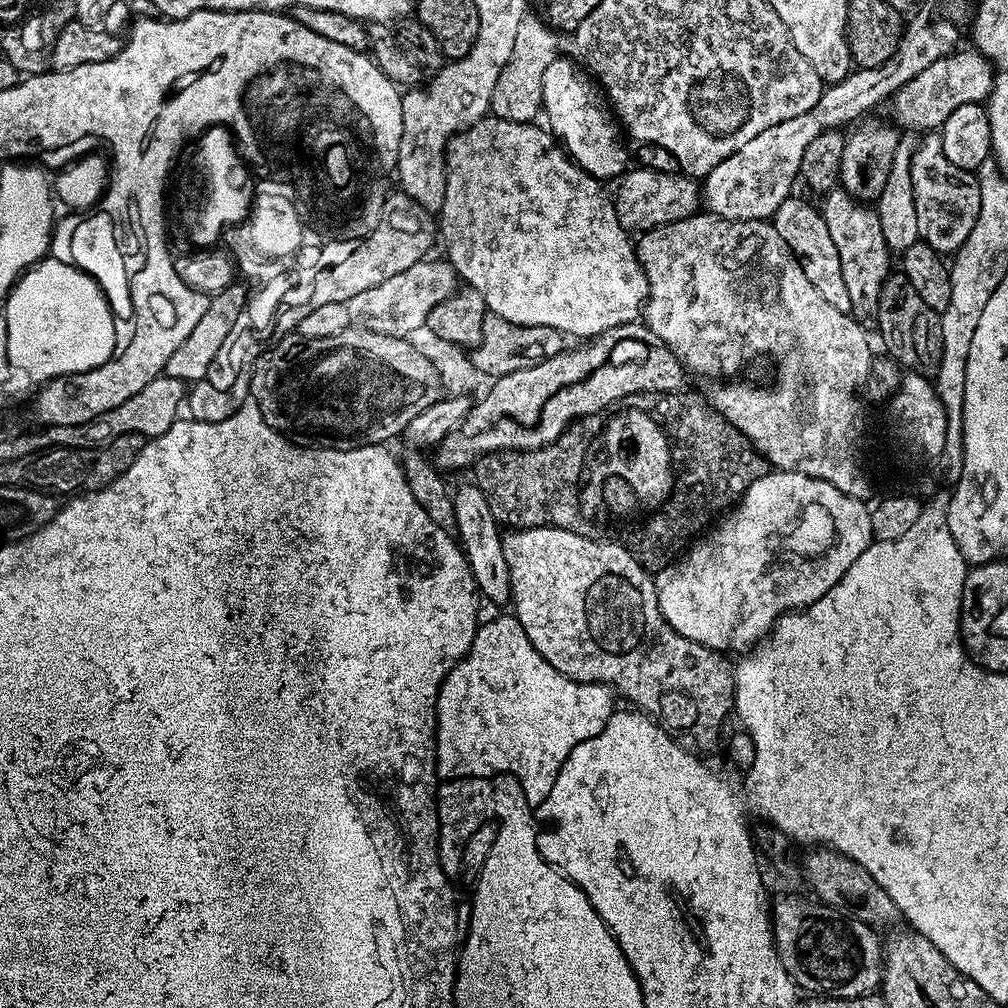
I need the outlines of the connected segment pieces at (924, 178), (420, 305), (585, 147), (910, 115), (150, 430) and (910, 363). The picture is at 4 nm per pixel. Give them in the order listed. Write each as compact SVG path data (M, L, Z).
M928 134L917 143L916 152L912 156L911 166L912 181L914 182L914 206L918 209L918 230L920 231L920 240L925 244L929 244L934 251L941 254L955 254L961 246L966 242L966 238L970 238L970 230L974 230L974 226L978 222L980 214L980 181L976 172L967 172L958 166L954 166L954 162L950 162L950 158L946 158L946 154L942 150L942 138L938 134Z
M432 259L419 260L410 266L410 270L402 270L402 274L394 274L394 278L386 278L386 282L370 286L370 290L362 290L362 294L354 294L354 298L347 302L351 323L371 332L401 338L411 337L411 332L423 329L428 323L430 310L458 287L456 270L447 259Z
M558 58L550 62L546 74L542 74L542 112L545 117L548 115L547 127L564 151L597 180L608 182L611 176L623 177L630 164L630 148L628 152L624 145L625 133L593 77L572 60Z
M975 50L952 51L948 56L938 58L936 62L931 63L926 70L910 79L910 82L906 82L892 95L890 106L893 118L891 119L901 129L912 134L928 134L933 130L939 130L944 127L946 118L950 118L950 114L958 110L958 106L987 101L988 95L992 92L993 75L992 63L982 53Z
M161 374L154 382L142 386L134 398L126 398L122 406L114 406L114 410L106 410L106 414L98 414L88 424L74 426L58 426L52 428L52 445L61 448L83 448L85 446L103 446L108 441L118 438L122 434L138 434L145 438L161 436L170 430L170 426L177 420L179 410L186 400L186 384L178 378Z
M894 272L889 275L887 282L883 284L882 294L879 295L879 310L874 318L878 322L881 331L883 348L889 356L899 362L901 367L919 373L929 378L935 377L938 366L942 360L942 326L940 313L932 310L930 306L919 297L914 286L910 285L909 278L903 272Z

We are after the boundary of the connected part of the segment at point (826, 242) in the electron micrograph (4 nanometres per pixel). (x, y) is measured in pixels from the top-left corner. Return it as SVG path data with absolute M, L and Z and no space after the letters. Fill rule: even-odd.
M792 194L782 202L774 215L774 223L782 242L790 246L802 266L802 274L810 278L814 290L834 306L834 310L851 313L850 293L846 291L846 278L842 278L842 262L838 262L838 246L834 246L834 238L830 238L830 230L826 230L824 215L814 203L807 204L799 200L798 195Z

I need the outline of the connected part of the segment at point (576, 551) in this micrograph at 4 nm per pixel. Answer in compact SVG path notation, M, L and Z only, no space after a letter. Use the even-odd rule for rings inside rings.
M518 528L502 536L506 566L510 570L511 611L518 618L526 638L564 676L583 684L611 686L625 701L636 698L650 706L652 692L662 678L676 678L672 686L692 690L698 712L714 716L731 715L734 710L734 664L725 653L707 648L678 634L660 613L656 601L656 582L649 569L623 544L607 538L579 536L561 528Z

